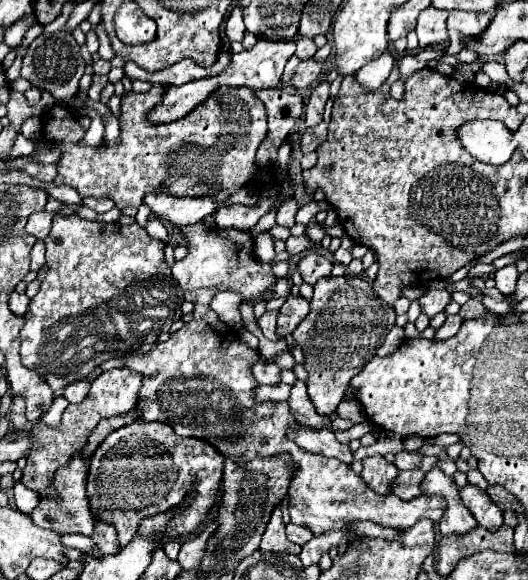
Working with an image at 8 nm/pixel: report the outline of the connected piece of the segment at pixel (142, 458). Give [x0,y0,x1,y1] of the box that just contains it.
[86,422,224,546]

